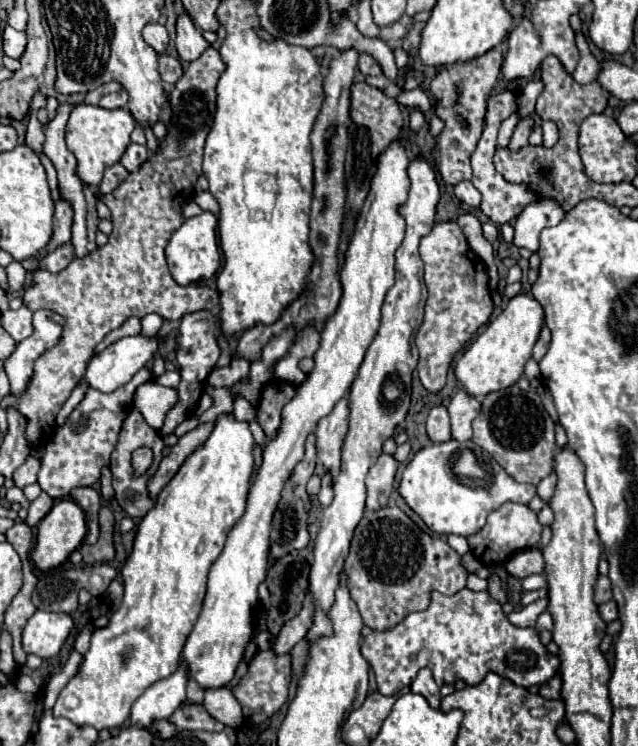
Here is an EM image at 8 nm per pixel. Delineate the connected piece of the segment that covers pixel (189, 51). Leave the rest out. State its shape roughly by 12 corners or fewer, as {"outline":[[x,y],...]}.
{"outline":[[187,12],[177,18],[175,46],[185,62],[197,60],[209,42]]}

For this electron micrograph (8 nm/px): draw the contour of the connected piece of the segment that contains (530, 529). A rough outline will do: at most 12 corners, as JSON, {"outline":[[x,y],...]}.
{"outline":[[509,502],[467,540],[481,564],[537,548],[535,512]]}

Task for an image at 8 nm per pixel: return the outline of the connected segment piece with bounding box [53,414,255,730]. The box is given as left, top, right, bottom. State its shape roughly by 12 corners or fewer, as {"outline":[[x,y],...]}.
{"outline":[[221,414],[139,522],[123,602],[53,716],[117,730],[179,668],[245,512],[255,440]]}

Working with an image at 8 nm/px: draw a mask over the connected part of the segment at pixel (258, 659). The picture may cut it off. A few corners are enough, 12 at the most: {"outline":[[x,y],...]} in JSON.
{"outline":[[259,650],[235,686],[249,722],[287,700],[291,656]]}

